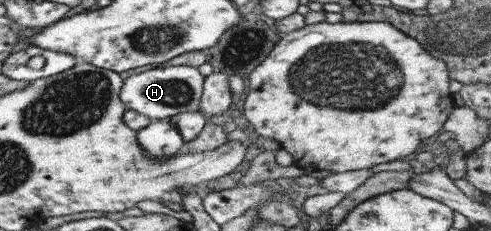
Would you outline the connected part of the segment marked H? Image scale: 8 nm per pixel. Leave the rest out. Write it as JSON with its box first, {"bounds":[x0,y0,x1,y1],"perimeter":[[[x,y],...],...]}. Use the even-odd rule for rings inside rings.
{"bounds":[118,65,204,121],"perimeter":[[[159,65],[125,79],[118,98],[125,109],[141,114],[152,121],[164,121],[183,112],[198,111],[203,82],[204,77],[195,67]]]}

